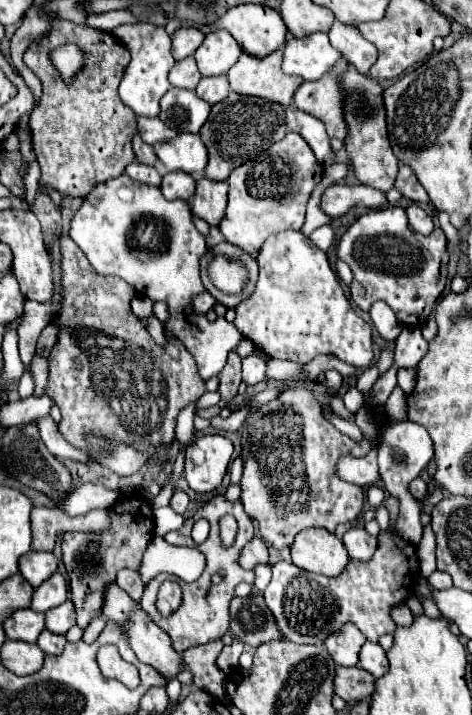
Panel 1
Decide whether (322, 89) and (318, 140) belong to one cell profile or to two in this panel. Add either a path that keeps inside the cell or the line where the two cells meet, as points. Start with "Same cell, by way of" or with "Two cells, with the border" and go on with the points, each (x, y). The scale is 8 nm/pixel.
Two cells, with the border (293, 106), (320, 119), (326, 126), (328, 135), (331, 138)

